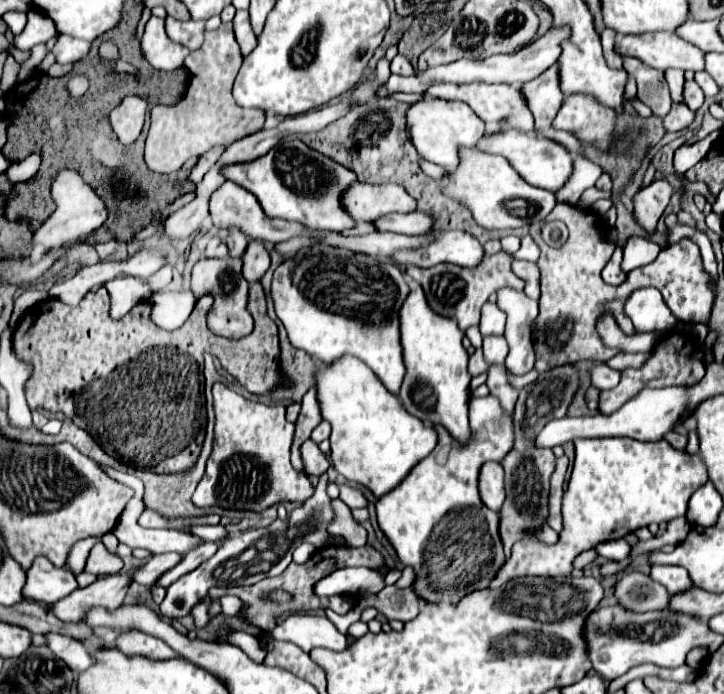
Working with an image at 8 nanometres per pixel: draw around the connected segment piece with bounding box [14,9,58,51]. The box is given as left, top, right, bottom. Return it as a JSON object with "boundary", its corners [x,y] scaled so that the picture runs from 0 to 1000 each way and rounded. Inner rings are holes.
{"boundary":[[[41,13],[39,19],[39,33],[33,39],[33,45],[28,50],[19,53],[19,68],[28,73],[41,73],[47,65],[52,62],[64,62],[66,56],[80,50],[77,36],[72,33],[72,27],[66,27],[66,22],[61,22],[58,16]]]}

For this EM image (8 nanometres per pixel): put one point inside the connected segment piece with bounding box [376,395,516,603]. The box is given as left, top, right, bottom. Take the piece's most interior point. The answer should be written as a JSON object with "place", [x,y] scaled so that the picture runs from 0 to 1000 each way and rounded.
{"place":[626,797]}

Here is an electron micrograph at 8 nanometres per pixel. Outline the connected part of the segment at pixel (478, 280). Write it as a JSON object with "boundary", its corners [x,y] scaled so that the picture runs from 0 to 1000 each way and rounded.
{"boundary":[[[696,362],[671,370],[666,385],[657,388],[644,388],[635,382],[624,382],[624,379],[608,379],[591,388],[577,388],[577,385],[564,385],[561,393],[577,405],[588,422],[588,434],[594,439],[597,448],[602,448],[610,457],[627,460],[633,465],[633,471],[638,477],[644,477],[652,468],[663,465],[663,445],[666,439],[685,425],[685,419],[696,416],[696,414],[707,414],[713,419],[724,419],[724,402],[718,402],[710,390],[707,390],[707,370]]]}

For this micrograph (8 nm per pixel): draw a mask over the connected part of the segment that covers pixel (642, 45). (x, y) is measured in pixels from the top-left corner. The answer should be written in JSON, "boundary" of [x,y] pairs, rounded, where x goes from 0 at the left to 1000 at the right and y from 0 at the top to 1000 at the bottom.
{"boundary":[[[892,48],[892,50],[856,50],[851,62],[856,79],[873,79],[890,88],[895,97],[920,102],[925,97],[942,102],[970,102],[972,73],[956,68],[936,50],[928,48]]]}

